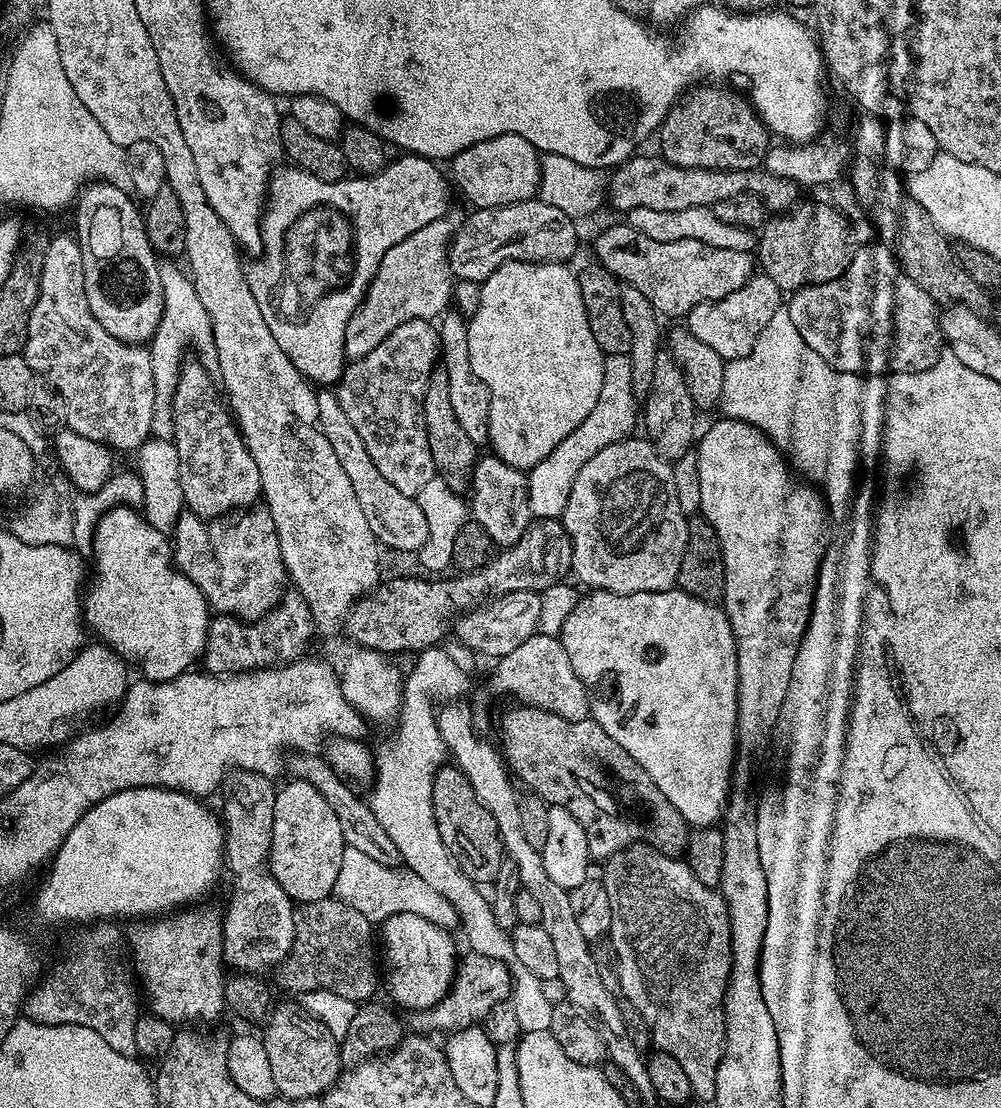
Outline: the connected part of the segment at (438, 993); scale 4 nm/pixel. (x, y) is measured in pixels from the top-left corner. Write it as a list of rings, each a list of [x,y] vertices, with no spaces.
[[[405,910],[388,916],[379,925],[378,940],[382,945],[382,968],[388,971],[388,992],[393,1005],[415,1010],[433,1008],[448,993],[452,977],[456,975],[458,955],[456,944],[446,929],[419,916],[416,910]]]

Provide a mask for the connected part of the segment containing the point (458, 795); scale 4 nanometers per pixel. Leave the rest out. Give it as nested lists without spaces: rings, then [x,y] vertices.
[[[445,766],[437,770],[432,777],[432,801],[438,834],[442,834],[442,842],[446,842],[446,850],[450,850],[454,862],[458,862],[460,869],[477,884],[491,885],[501,875],[503,868],[500,867],[506,864],[504,843],[490,810],[478,802],[470,782],[466,782],[459,768]]]

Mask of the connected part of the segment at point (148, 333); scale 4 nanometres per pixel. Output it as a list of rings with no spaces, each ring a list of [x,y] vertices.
[[[88,182],[79,192],[74,235],[82,250],[82,274],[90,314],[114,338],[127,344],[147,345],[161,321],[164,295],[158,254],[148,241],[141,209],[136,209],[137,201],[125,189],[113,184]]]

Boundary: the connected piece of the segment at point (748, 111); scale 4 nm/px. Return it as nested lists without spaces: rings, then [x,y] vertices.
[[[696,86],[685,91],[658,129],[659,155],[683,168],[722,168],[726,171],[759,169],[770,147],[770,133],[743,95],[724,86]]]

